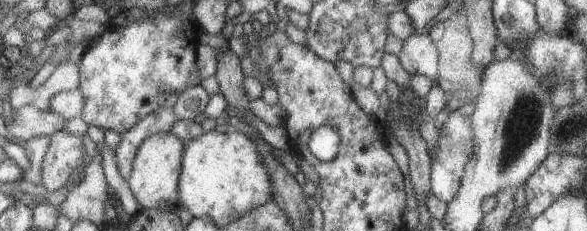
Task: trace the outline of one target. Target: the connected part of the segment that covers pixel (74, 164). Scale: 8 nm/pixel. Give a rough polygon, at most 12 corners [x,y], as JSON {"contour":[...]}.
{"contour":[[50,134],[42,168],[48,193],[66,186],[87,156],[79,136]]}

